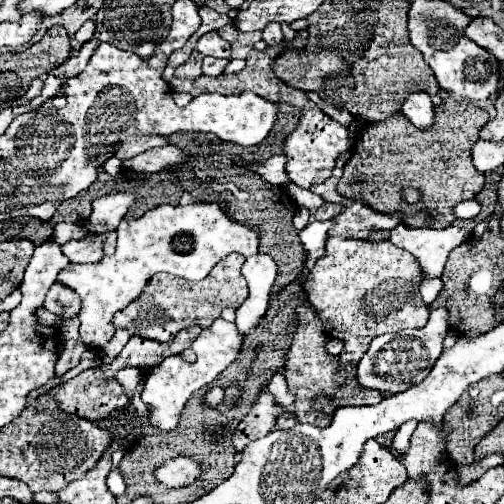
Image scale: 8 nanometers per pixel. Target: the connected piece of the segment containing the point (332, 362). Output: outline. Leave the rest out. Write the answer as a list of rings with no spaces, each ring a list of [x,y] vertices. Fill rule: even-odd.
[[[300,304],[296,308],[296,330],[292,336],[292,344],[286,352],[286,380],[288,380],[288,388],[296,394],[296,420],[298,422],[308,422],[308,424],[316,424],[316,426],[328,426],[330,418],[324,414],[318,414],[312,406],[314,398],[318,394],[326,394],[328,398],[332,398],[332,402],[336,406],[362,406],[362,404],[378,404],[382,400],[382,394],[378,390],[364,390],[362,386],[358,386],[356,380],[356,366],[350,366],[350,370],[340,370],[338,366],[338,356],[332,356],[326,352],[324,344],[326,344],[326,332],[324,326],[318,318],[318,312],[308,304]]]

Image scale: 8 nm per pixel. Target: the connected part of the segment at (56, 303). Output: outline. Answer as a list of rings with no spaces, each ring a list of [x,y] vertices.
[[[56,282],[50,288],[50,292],[46,294],[44,308],[48,312],[54,312],[56,316],[60,316],[62,320],[68,320],[68,318],[74,318],[80,314],[80,298],[74,290]]]

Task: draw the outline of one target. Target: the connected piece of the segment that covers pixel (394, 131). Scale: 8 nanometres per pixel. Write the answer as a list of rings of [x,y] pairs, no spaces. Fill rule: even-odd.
[[[442,90],[438,92],[438,96],[442,98],[442,104],[434,108],[434,124],[428,126],[426,130],[416,128],[406,116],[402,114],[394,114],[378,124],[368,124],[368,128],[362,130],[360,138],[356,140],[354,146],[354,154],[350,156],[350,160],[344,166],[344,176],[338,182],[336,190],[338,194],[352,198],[352,200],[360,200],[366,206],[374,208],[376,212],[384,212],[384,214],[392,214],[392,212],[400,212],[402,214],[402,222],[406,226],[412,228],[446,228],[450,226],[456,216],[454,216],[454,206],[462,200],[472,200],[482,188],[484,188],[484,174],[478,172],[472,162],[470,162],[470,148],[472,144],[478,140],[480,130],[488,124],[490,116],[486,110],[482,110],[480,106],[474,106],[470,102],[458,102],[450,96],[450,92]],[[354,172],[364,172],[366,174],[366,182],[362,184],[350,184],[350,178]],[[404,186],[414,186],[422,190],[422,200],[418,204],[406,204],[400,196]]]

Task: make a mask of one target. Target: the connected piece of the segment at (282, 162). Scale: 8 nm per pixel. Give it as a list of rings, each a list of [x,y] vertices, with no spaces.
[[[284,154],[272,156],[266,162],[260,162],[260,164],[244,164],[240,158],[236,158],[236,164],[250,168],[252,172],[260,174],[266,182],[276,184],[276,186],[284,186],[284,184],[290,182],[288,180],[288,174],[286,174],[286,168],[284,168],[286,166],[286,156]]]

